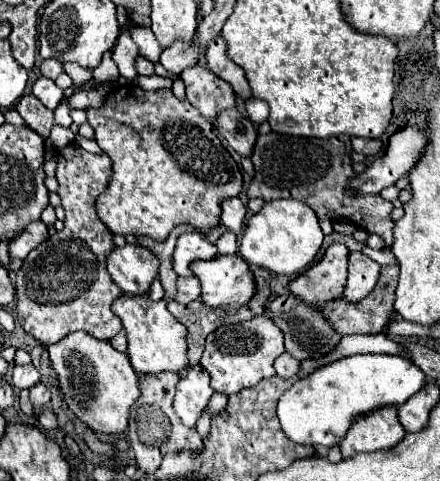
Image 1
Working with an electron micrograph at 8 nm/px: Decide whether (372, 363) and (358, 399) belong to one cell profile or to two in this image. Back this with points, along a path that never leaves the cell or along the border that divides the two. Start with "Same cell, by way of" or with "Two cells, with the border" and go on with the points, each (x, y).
Same cell, by way of (357, 379)

